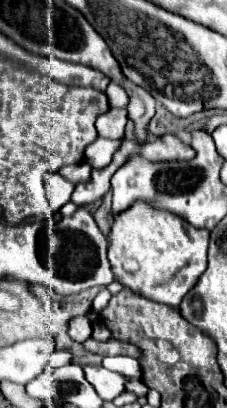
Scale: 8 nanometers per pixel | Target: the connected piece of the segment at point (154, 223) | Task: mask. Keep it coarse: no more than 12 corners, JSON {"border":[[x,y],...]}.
{"border":[[138,200],[110,216],[116,280],[178,308],[210,232]]}

